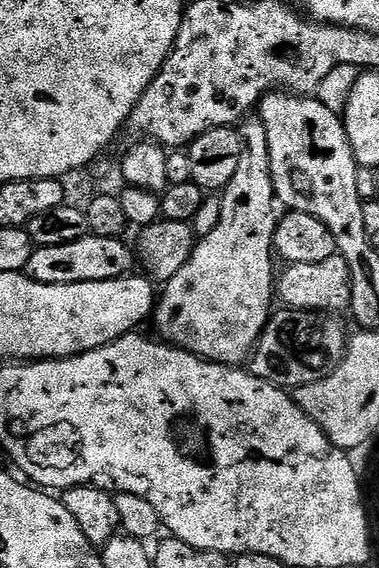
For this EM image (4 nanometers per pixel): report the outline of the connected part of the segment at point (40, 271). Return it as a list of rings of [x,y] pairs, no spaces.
[[[89,233],[86,238],[70,241],[70,245],[50,245],[33,250],[26,268],[29,279],[46,285],[66,285],[67,283],[89,283],[90,281],[110,281],[133,274],[134,251],[124,244],[123,238],[111,239]]]

